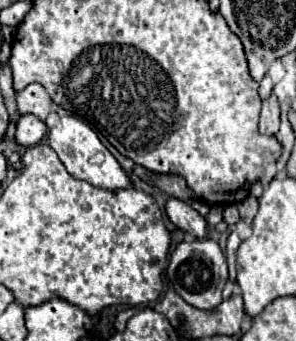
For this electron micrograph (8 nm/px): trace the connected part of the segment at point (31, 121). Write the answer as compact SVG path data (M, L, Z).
M22 115L16 125L16 141L24 147L32 147L42 141L42 137L48 133L48 127L44 121L40 121L34 115Z

